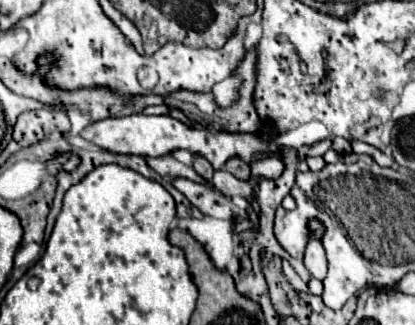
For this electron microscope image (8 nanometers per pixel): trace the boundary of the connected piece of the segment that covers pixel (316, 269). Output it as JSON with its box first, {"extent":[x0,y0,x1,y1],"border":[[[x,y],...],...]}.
{"extent":[304,218,326,280],"border":[[[318,218],[310,220],[310,240],[306,246],[306,254],[304,254],[304,264],[310,270],[310,274],[318,280],[324,280],[326,276],[326,252],[322,246],[322,234],[326,232],[326,228],[322,226],[322,222],[318,222]]]}

